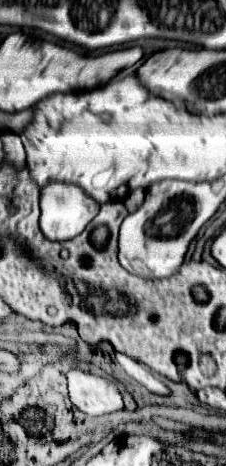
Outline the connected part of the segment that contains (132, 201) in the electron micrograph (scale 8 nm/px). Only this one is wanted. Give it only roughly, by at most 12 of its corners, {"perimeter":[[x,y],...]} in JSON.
{"perimeter":[[135,189],[123,203],[129,213],[143,203],[145,189]]}

